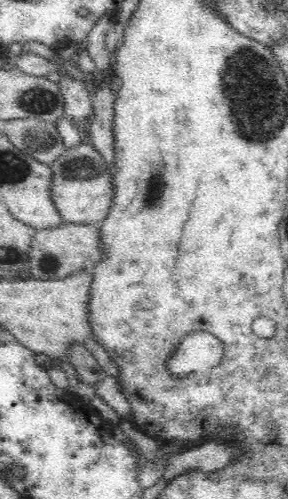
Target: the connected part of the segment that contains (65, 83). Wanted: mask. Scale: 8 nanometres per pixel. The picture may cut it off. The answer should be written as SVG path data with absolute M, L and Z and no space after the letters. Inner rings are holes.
M60 75L59 88L63 93L64 114L76 124L84 127L93 115L94 104L90 93L85 88L85 80L75 80L69 76Z

